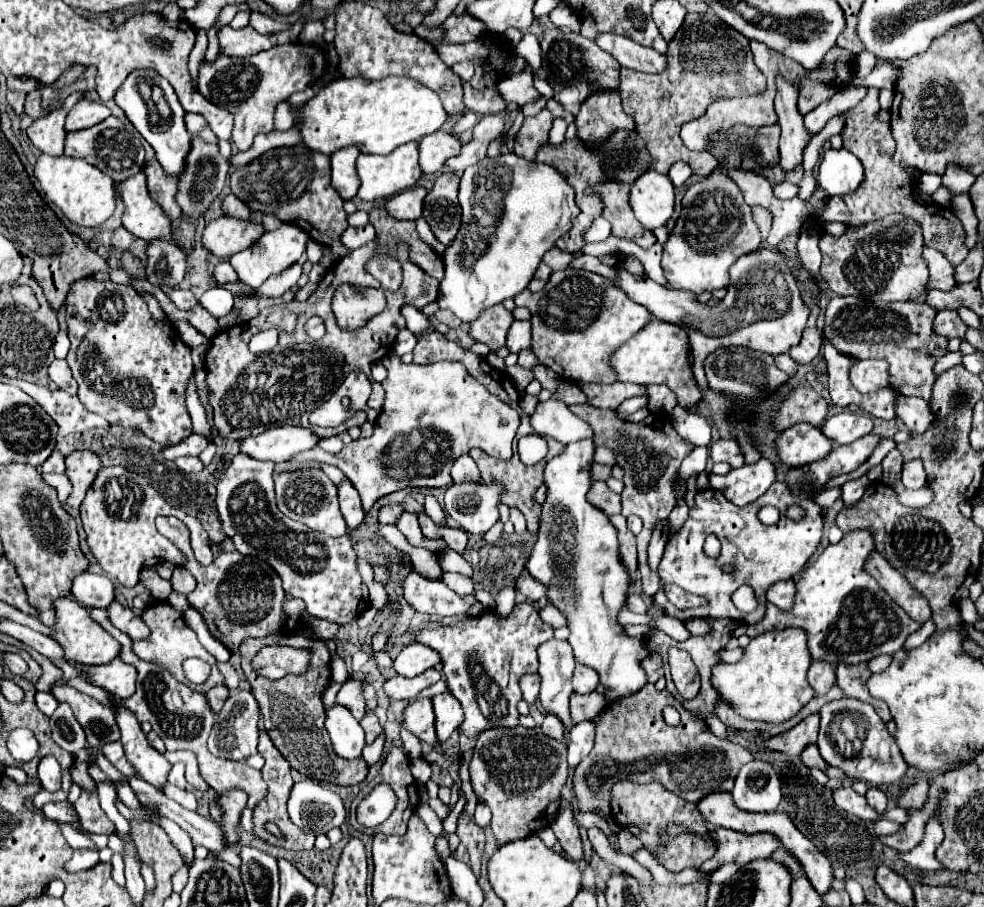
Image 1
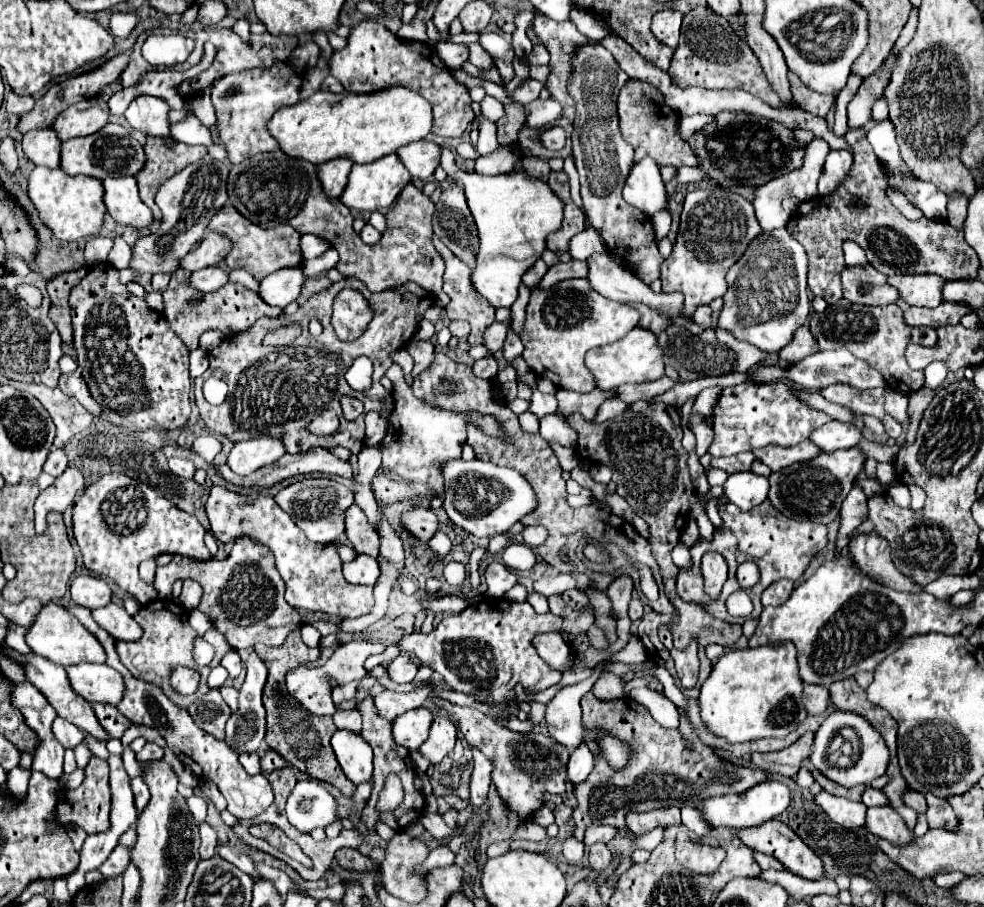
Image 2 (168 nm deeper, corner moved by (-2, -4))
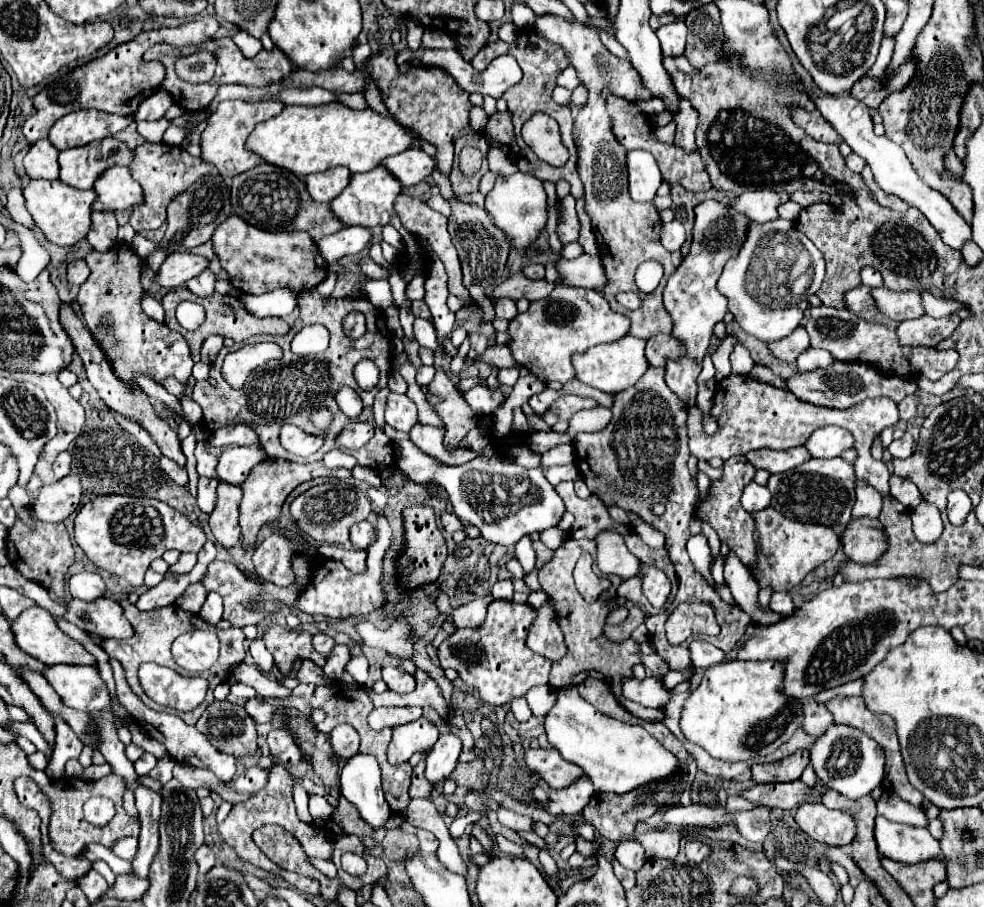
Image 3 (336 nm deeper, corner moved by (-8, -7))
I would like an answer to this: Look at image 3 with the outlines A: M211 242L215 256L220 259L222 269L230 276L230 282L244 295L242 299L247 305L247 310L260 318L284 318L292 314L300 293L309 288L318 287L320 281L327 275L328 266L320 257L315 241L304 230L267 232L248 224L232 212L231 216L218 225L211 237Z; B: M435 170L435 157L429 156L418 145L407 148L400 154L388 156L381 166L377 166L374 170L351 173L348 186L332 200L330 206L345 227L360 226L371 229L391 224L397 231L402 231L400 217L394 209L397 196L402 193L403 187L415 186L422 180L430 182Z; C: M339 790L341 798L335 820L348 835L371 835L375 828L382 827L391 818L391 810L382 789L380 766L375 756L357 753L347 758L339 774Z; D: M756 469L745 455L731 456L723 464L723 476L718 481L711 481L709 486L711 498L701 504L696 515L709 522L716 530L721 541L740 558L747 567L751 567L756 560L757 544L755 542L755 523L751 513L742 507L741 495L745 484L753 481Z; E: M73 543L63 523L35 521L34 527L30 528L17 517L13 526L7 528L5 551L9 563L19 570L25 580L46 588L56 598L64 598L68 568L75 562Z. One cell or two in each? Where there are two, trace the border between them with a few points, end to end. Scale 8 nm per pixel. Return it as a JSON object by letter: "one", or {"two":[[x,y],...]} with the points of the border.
{"A":{"two":[[243,294],[263,293],[281,286],[286,286],[299,294]]},"B":{"two":[[381,166],[383,165],[403,186]]},"C":{"two":[[341,795],[357,809],[359,815],[373,829]]},"D":"one","E":"one"}

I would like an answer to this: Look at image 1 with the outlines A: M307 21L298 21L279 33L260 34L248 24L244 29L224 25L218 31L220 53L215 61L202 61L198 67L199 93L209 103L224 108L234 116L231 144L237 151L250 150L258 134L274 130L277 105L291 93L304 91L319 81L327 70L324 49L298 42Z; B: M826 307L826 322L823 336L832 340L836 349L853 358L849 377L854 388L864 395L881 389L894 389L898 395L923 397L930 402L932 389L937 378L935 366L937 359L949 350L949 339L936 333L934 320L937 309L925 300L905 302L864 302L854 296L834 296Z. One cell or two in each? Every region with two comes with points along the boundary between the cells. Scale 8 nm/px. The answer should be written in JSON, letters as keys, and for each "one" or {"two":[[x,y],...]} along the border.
{"A":{"two":[[297,42],[275,44],[270,48],[247,56],[220,53]]},"B":{"two":[[853,360],[863,358],[884,360],[888,365],[890,382],[894,388]]}}

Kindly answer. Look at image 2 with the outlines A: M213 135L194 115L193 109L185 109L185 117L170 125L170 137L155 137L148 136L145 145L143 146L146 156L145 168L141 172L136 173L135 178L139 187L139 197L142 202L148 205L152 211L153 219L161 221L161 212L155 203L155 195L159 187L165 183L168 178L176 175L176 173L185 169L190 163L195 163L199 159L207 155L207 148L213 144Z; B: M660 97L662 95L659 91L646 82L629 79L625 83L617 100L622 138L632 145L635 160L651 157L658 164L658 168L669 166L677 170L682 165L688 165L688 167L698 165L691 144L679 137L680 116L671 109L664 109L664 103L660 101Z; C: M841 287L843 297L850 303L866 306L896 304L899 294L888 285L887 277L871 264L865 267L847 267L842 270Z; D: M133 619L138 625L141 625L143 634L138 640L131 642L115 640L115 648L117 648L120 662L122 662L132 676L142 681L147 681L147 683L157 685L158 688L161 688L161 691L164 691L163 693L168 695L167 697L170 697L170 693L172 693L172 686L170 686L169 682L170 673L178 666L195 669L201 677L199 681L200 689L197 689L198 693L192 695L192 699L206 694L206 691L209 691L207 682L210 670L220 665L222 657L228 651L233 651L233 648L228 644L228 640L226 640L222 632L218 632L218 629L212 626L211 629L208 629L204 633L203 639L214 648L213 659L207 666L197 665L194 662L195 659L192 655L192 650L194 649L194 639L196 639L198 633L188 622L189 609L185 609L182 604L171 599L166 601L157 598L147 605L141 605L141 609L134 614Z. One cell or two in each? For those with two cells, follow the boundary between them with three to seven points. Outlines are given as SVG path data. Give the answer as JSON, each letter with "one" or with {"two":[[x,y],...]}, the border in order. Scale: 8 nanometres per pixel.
{"A":{"two":[[169,137],[190,145],[202,145],[205,147]]},"B":"one","C":"one","D":"one"}

